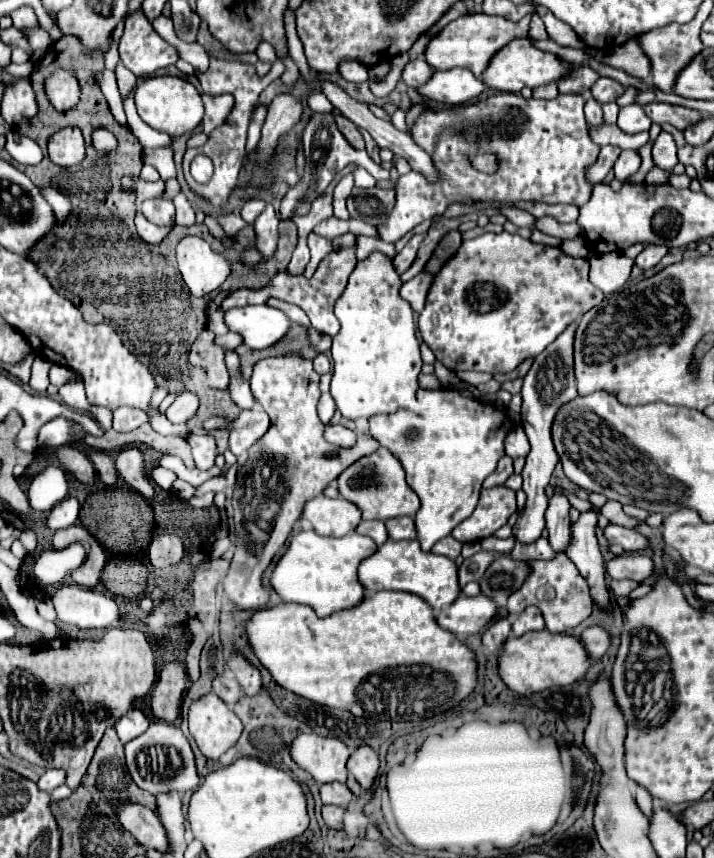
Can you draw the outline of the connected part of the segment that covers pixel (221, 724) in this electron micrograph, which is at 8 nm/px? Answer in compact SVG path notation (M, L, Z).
M213 692L197 698L189 706L189 732L207 758L219 760L237 742L241 730L241 720Z

